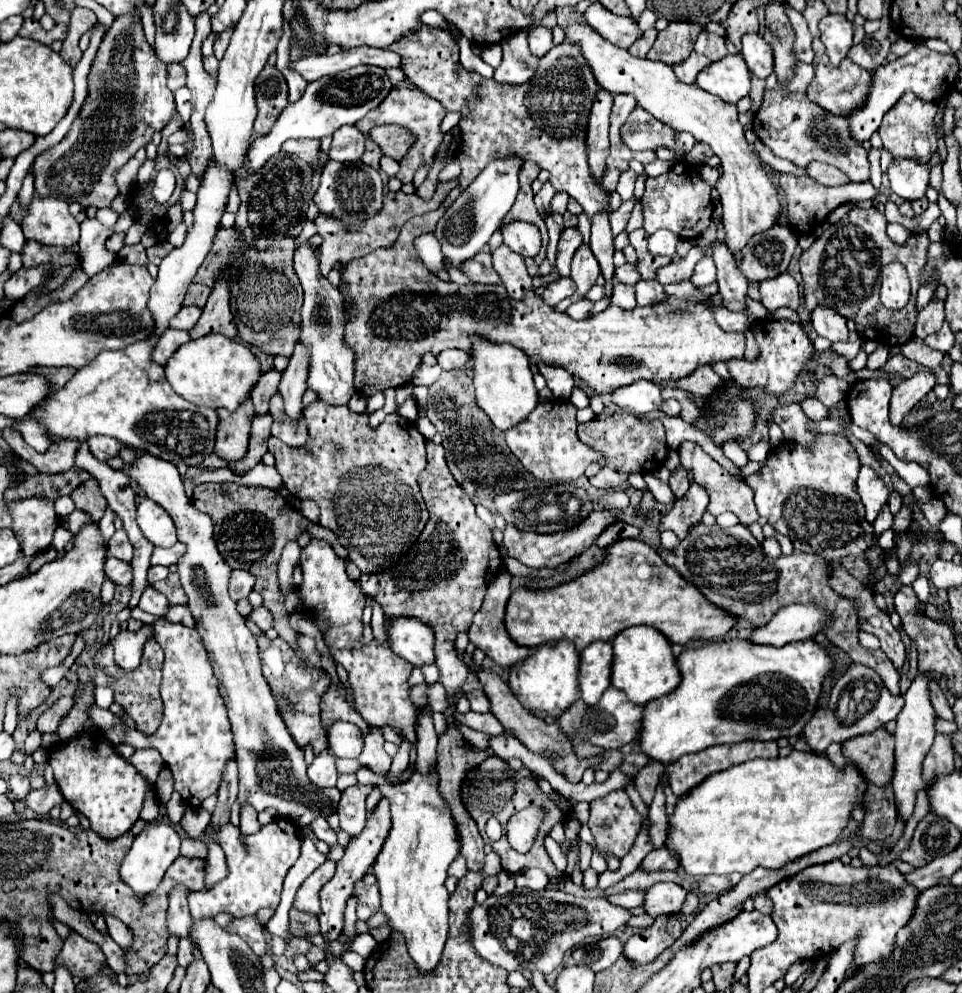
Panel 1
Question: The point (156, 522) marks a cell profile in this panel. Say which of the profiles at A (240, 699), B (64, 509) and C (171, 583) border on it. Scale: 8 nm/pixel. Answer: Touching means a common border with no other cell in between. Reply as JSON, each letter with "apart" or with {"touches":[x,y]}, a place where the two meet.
{"A":{"touches":[165,511]},"B":"apart","C":"apart"}

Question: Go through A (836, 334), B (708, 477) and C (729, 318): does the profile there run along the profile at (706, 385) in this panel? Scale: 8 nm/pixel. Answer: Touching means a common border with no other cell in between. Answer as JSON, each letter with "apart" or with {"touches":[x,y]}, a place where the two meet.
{"A":"apart","B":"apart","C":"apart"}

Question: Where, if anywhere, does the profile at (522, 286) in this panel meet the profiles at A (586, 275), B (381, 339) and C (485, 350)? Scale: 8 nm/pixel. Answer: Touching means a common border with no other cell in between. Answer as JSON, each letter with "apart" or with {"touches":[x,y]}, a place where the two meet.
{"A":"apart","B":{"touches":[513,297]},"C":"apart"}

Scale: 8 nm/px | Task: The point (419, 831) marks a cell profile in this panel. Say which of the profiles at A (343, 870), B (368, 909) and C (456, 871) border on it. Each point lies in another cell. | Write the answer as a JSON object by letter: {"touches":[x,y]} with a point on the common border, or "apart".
{"A":{"touches":[388,831]},"B":{"touches":[379,896]},"C":{"touches":[449,865]}}

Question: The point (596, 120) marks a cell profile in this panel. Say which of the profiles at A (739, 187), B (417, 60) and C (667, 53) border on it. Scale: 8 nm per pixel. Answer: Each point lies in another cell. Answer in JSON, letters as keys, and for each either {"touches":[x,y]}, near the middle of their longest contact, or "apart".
{"A":{"touches":[607,90]},"B":{"touches":[586,138]},"C":"apart"}

